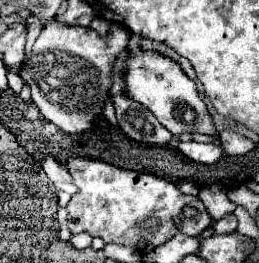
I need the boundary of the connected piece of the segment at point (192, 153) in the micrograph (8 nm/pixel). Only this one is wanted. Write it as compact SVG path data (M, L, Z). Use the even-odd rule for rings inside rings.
M179 142L179 150L191 158L193 162L201 162L201 164L215 164L221 156L223 150L219 144L209 142L209 144L199 144L199 142Z

